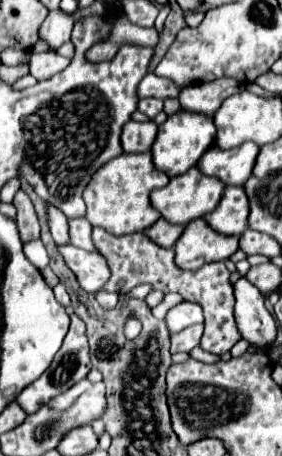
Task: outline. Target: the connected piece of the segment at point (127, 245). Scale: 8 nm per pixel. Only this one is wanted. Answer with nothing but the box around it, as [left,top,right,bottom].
[93,228,241,356]

